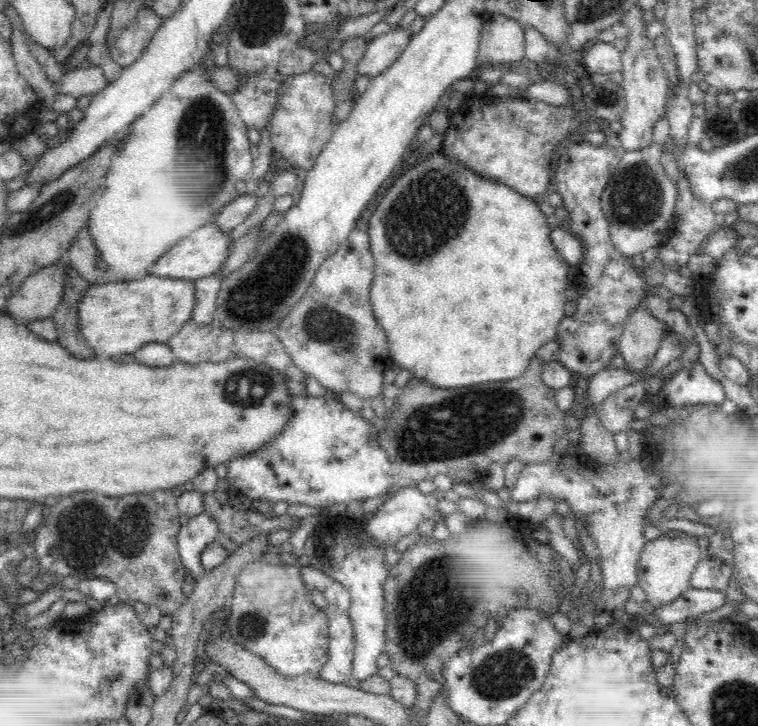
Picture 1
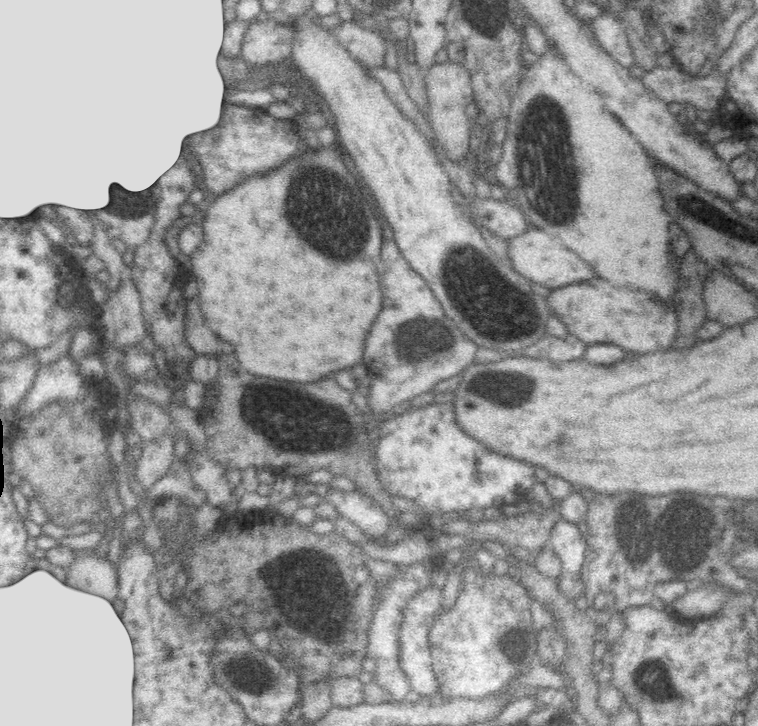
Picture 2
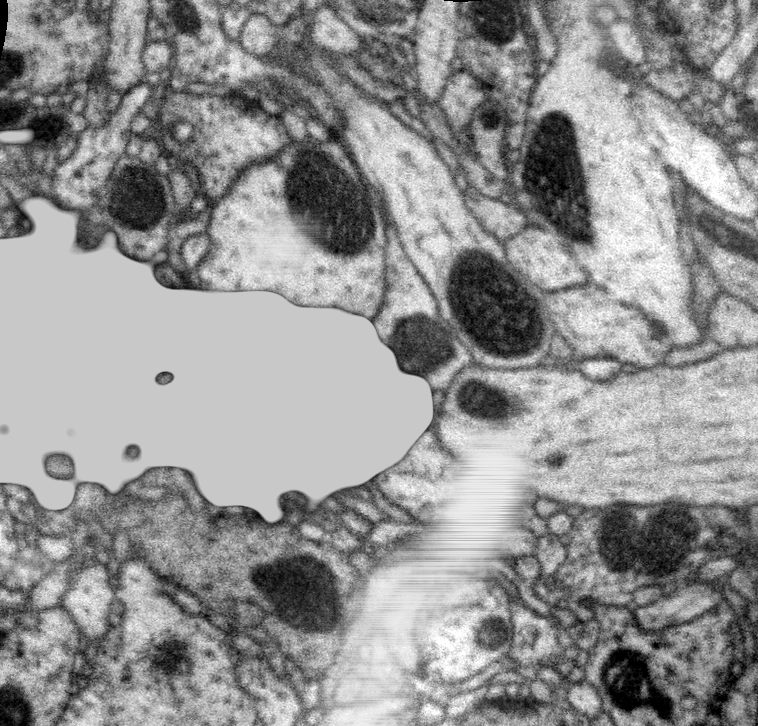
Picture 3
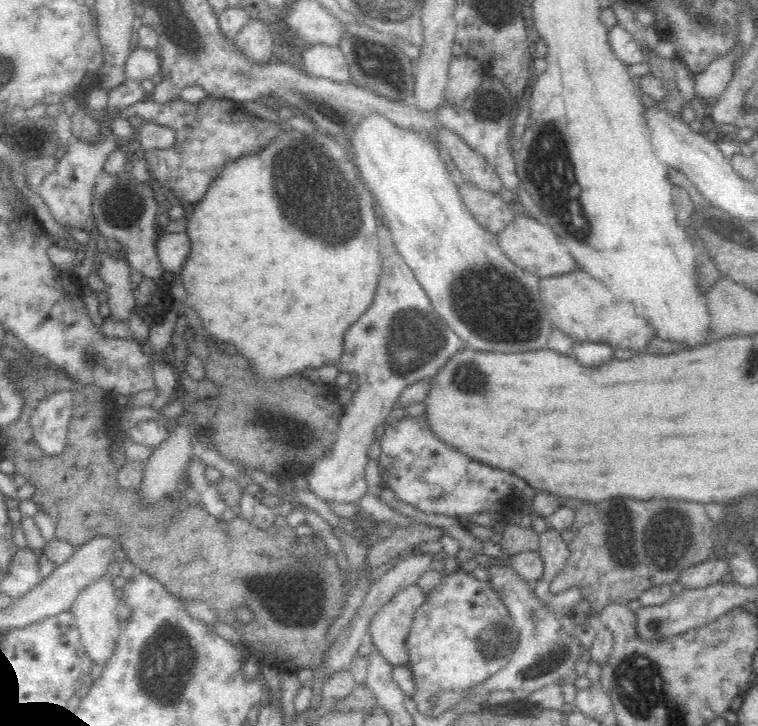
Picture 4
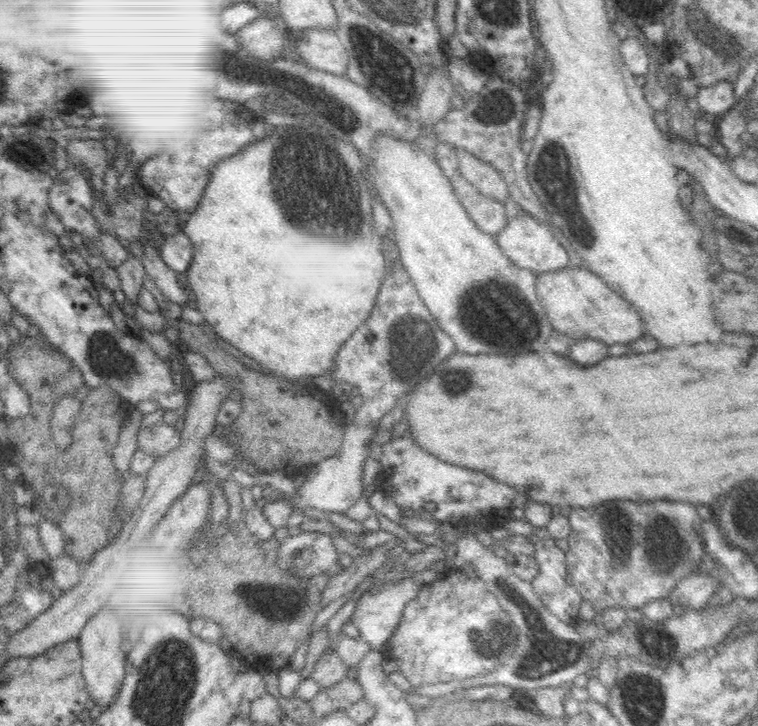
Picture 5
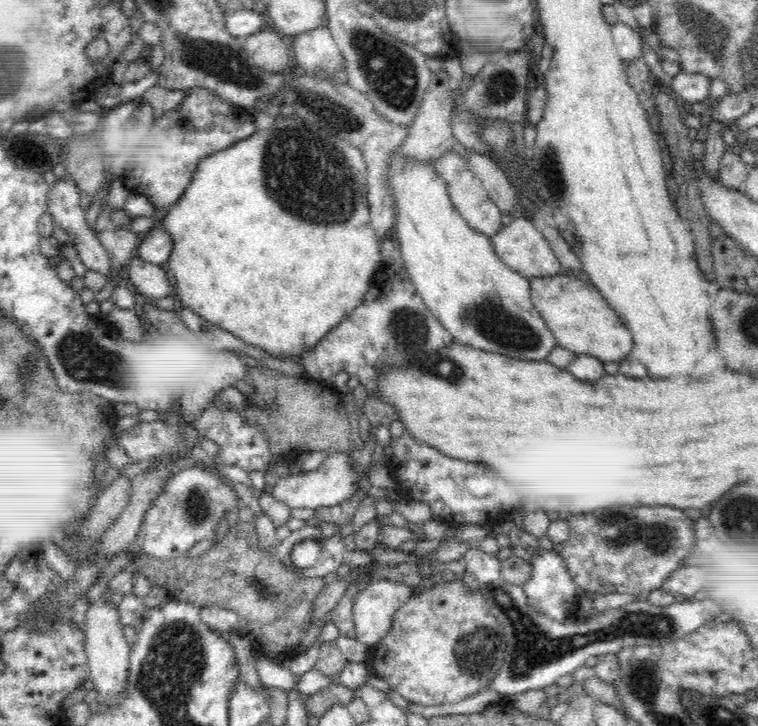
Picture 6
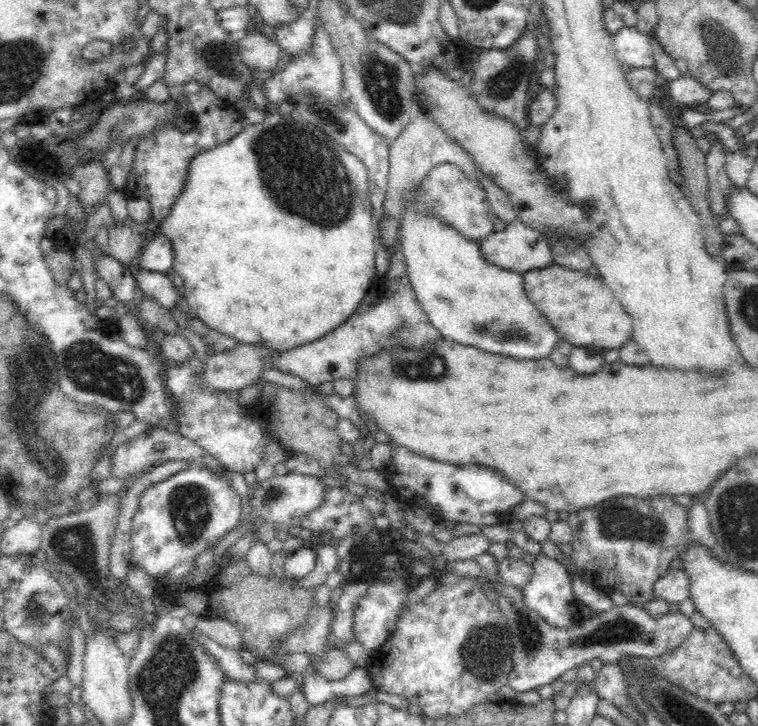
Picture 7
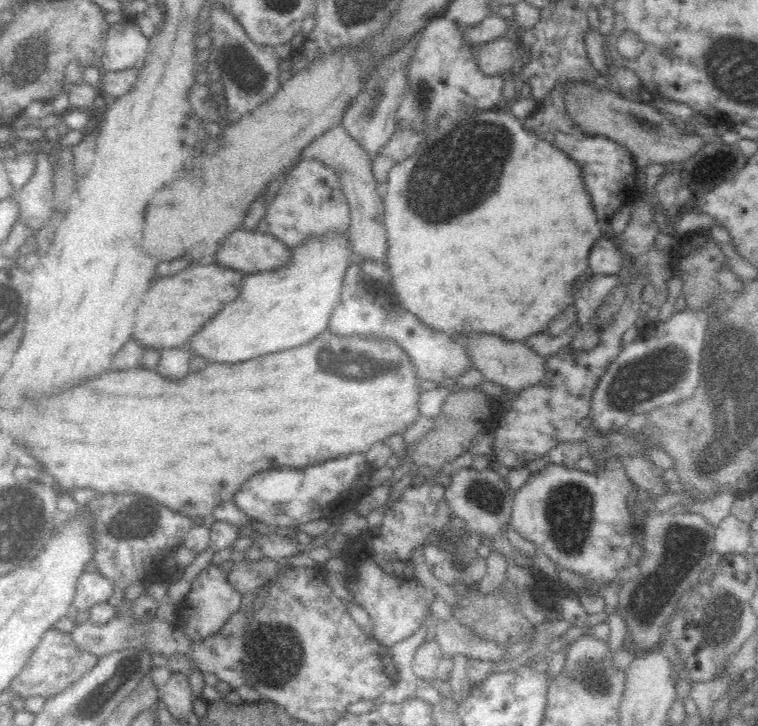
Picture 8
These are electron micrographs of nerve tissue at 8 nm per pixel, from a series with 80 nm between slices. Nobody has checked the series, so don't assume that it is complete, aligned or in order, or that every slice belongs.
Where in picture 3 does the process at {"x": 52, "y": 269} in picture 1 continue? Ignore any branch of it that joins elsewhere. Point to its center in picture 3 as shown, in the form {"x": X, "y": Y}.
{"x": 734, "y": 324}

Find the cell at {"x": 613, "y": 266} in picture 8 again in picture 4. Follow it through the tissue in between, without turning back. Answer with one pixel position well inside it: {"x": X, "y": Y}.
{"x": 173, "y": 248}

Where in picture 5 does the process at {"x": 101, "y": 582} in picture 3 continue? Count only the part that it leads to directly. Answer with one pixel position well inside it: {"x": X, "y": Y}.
{"x": 104, "y": 668}

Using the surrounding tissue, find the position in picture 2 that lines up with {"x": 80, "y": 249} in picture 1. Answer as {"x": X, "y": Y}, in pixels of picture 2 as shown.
{"x": 676, "y": 248}

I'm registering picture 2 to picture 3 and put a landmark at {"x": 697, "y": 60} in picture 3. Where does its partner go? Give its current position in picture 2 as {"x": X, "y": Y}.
{"x": 687, "y": 69}

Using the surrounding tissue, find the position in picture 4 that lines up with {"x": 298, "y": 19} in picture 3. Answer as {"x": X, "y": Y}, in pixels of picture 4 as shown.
{"x": 297, "y": 22}

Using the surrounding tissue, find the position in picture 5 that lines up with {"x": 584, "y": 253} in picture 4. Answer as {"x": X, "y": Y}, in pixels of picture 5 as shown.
{"x": 586, "y": 251}

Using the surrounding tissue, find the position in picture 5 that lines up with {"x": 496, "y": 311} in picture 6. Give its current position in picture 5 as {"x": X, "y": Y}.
{"x": 494, "y": 309}

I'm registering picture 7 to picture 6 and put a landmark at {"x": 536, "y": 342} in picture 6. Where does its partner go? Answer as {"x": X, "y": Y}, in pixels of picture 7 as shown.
{"x": 536, "y": 336}

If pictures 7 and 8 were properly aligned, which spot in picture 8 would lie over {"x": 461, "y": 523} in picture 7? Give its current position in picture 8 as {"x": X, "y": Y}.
{"x": 296, "y": 523}

